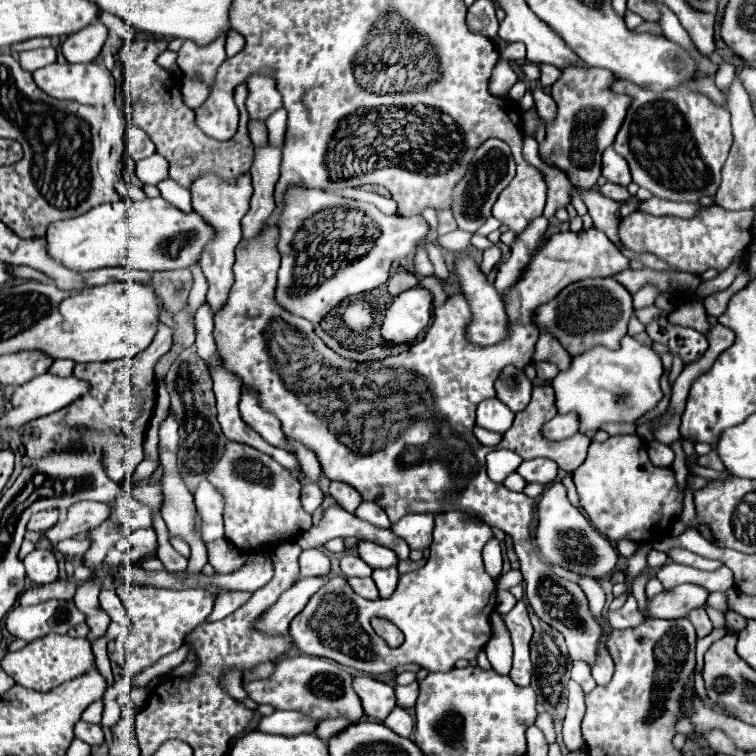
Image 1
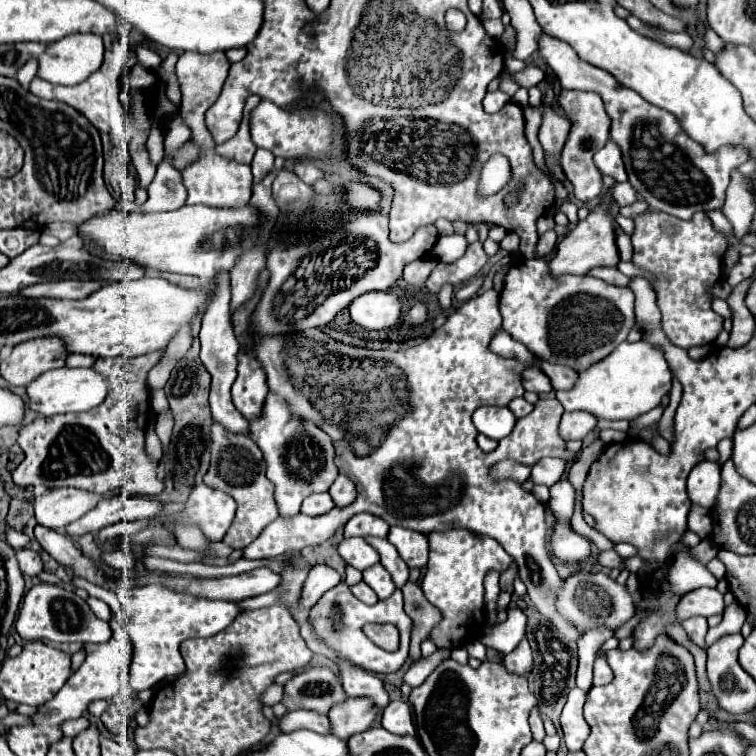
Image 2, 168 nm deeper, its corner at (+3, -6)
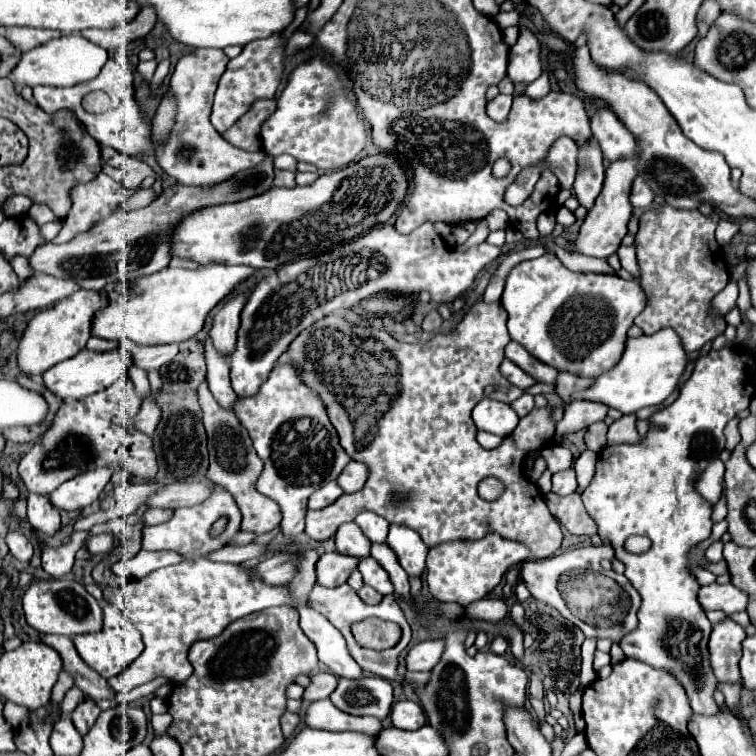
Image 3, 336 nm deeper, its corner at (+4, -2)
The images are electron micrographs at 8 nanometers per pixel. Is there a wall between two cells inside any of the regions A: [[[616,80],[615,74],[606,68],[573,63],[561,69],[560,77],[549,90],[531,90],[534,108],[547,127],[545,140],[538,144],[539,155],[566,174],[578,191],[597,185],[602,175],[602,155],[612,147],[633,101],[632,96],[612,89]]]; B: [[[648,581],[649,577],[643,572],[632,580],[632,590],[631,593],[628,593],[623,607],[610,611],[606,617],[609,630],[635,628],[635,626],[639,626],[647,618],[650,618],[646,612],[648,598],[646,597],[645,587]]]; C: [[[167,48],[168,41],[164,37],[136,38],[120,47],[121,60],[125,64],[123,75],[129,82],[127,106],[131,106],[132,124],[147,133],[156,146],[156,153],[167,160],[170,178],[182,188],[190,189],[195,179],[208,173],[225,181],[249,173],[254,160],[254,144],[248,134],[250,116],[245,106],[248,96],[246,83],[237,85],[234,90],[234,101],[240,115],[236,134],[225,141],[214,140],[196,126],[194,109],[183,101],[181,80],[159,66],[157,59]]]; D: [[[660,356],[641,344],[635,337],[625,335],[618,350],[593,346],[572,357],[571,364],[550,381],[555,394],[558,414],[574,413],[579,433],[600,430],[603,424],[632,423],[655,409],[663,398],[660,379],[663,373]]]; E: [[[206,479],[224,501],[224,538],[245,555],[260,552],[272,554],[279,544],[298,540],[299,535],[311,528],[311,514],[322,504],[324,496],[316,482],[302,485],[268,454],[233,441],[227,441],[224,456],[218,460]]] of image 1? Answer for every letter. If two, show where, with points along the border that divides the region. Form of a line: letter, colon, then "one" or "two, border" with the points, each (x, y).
A: two, border (549, 90), (555, 104), (555, 113), (547, 123)
B: two, border (631, 592), (636, 600), (636, 607), (646, 618)
C: one
D: one
E: two, border (302, 485), (299, 490), (299, 501), (301, 506), (310, 514)

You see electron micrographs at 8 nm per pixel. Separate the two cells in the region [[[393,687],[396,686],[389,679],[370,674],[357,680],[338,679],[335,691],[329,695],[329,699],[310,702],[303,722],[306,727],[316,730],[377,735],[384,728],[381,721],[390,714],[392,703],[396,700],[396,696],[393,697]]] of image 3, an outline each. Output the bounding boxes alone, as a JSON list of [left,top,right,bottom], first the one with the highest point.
[[329,674,393,721],[303,699,384,735]]

